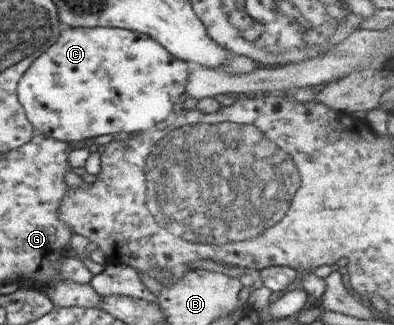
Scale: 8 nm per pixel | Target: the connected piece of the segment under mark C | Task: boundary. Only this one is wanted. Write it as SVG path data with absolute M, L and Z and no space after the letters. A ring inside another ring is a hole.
M69 27L26 69L16 94L36 133L69 142L84 142L99 135L131 136L166 126L172 115L184 110L178 98L186 93L190 67L144 33L112 27Z

